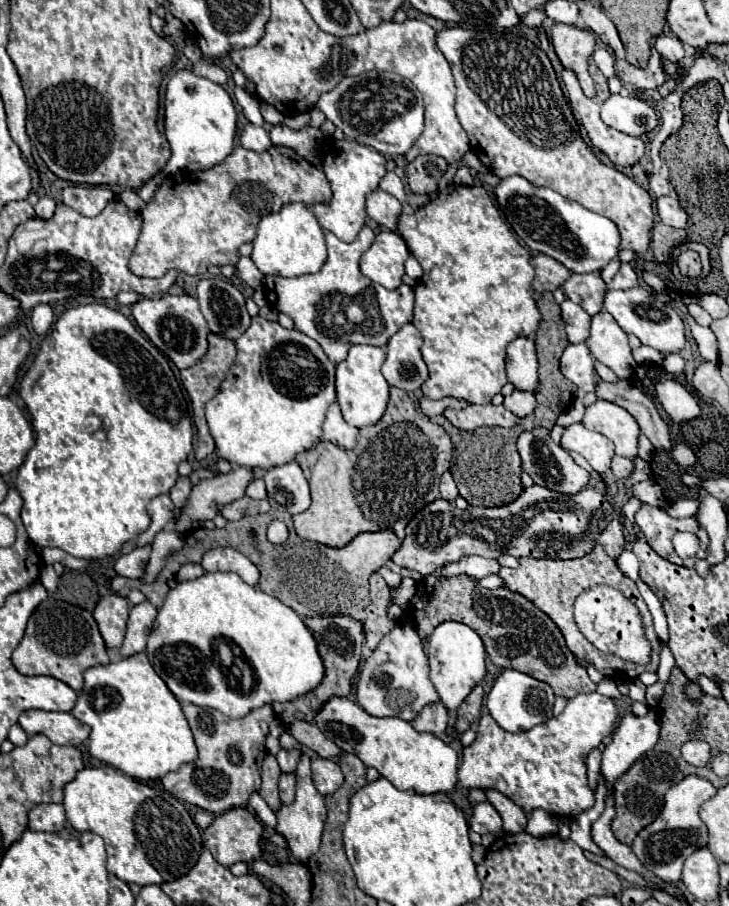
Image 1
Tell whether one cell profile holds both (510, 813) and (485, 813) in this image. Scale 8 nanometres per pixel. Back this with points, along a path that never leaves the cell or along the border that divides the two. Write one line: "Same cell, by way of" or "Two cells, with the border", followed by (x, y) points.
Two cells, with the border (488, 801), (495, 807), (495, 810), (499, 812), (500, 817), (503, 819), (504, 833)

